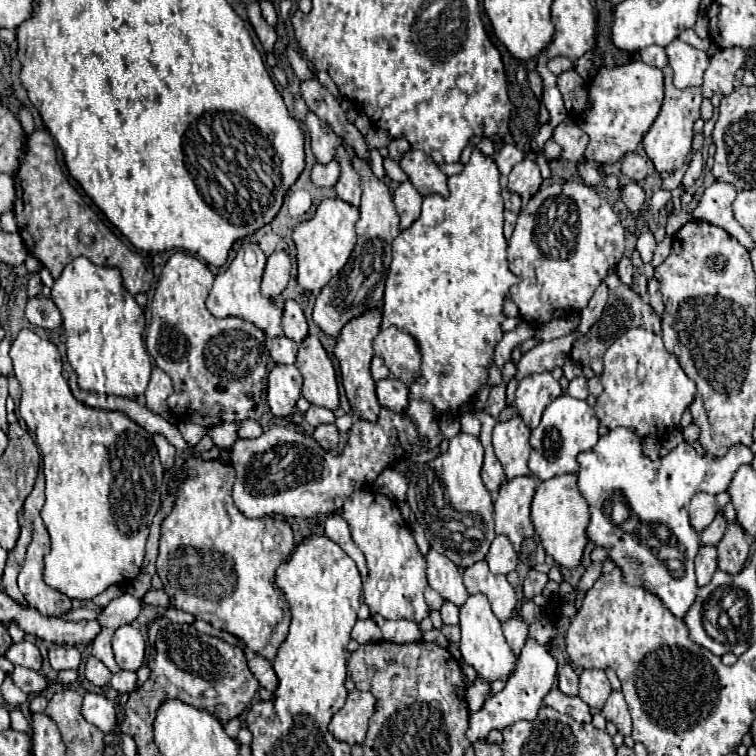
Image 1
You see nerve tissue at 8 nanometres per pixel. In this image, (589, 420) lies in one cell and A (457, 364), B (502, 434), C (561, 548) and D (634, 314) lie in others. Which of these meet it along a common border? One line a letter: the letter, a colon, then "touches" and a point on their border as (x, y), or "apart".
A: apart
B: touches (529, 453)
C: touches (558, 474)
D: apart

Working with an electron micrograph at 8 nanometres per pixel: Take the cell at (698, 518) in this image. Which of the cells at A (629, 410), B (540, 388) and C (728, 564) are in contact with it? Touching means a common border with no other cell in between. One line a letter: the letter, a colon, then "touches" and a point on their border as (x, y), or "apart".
A: apart
B: apart
C: apart

